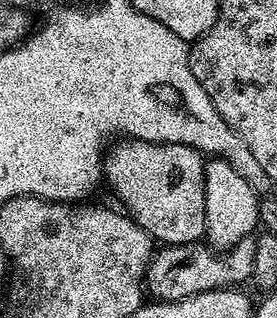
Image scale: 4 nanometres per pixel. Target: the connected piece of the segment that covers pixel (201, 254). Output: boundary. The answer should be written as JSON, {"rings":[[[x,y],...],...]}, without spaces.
{"rings":[[[253,235],[225,250],[215,250],[203,243],[164,246],[151,259],[144,284],[153,299],[174,302],[202,291],[225,289],[241,285],[244,280],[249,281],[254,274],[255,260],[256,242]]]}

